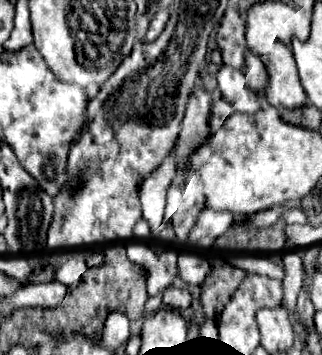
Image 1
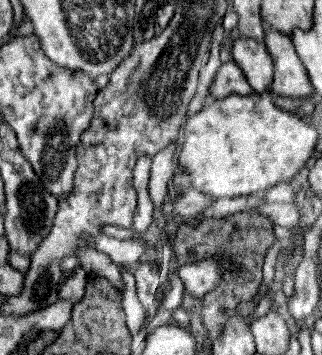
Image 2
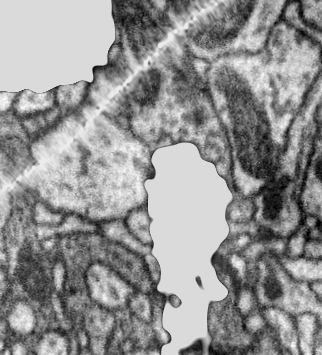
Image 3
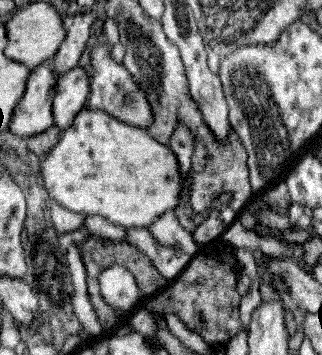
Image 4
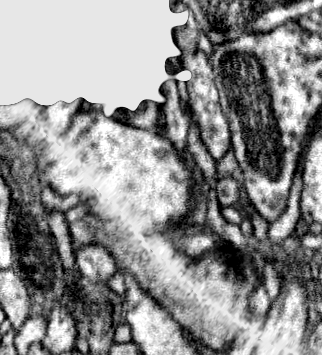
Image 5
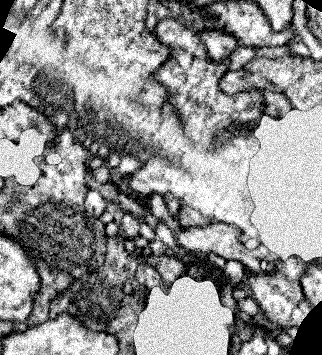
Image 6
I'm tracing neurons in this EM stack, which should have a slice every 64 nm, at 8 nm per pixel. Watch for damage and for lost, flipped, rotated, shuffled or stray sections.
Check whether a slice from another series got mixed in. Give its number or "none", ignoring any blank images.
6

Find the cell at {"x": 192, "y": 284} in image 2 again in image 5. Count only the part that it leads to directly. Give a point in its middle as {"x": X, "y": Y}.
{"x": 95, "y": 265}

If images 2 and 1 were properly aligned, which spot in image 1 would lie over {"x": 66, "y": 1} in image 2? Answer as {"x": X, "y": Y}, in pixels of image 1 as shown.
{"x": 64, "y": 4}

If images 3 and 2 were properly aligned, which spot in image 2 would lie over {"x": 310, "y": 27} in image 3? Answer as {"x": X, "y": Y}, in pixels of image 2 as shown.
{"x": 0, "y": 36}

